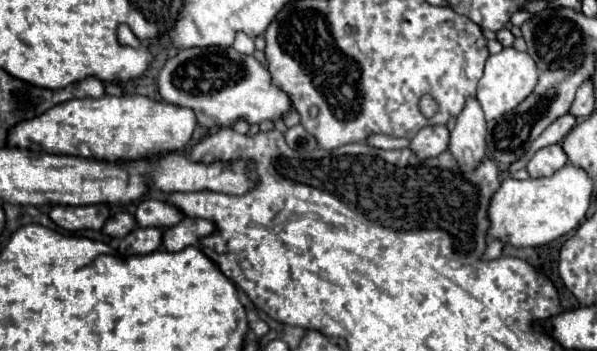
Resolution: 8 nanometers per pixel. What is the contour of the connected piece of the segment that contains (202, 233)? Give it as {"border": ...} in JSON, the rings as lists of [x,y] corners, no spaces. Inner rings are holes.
{"border":[[[187,217],[181,223],[165,229],[163,247],[167,251],[181,251],[181,249],[185,249],[189,245],[195,245],[199,239],[215,235],[215,233],[217,233],[217,227],[211,221]]]}

